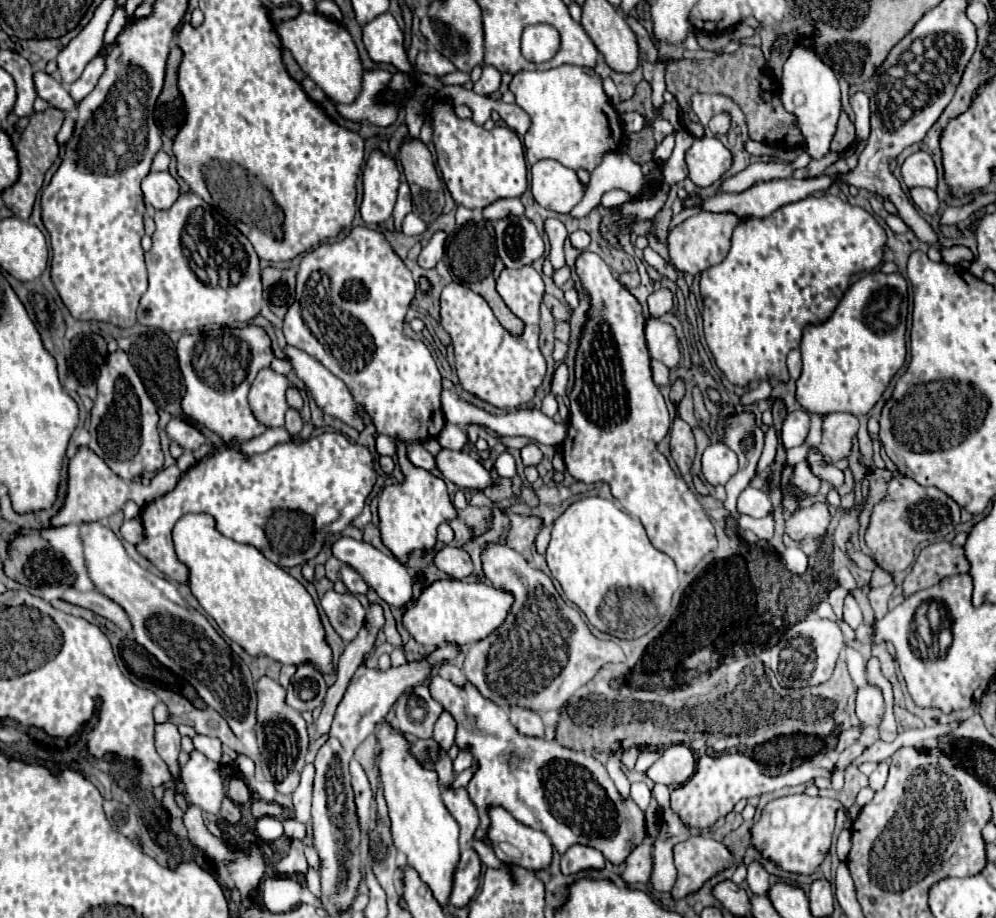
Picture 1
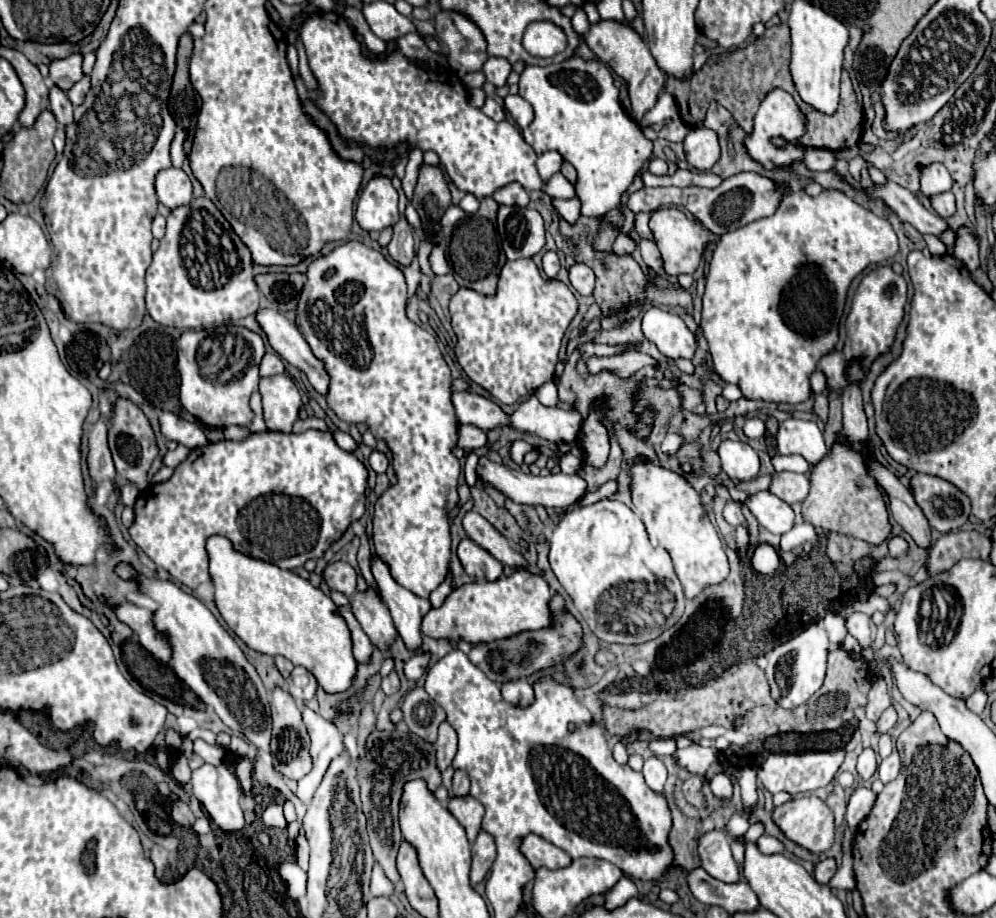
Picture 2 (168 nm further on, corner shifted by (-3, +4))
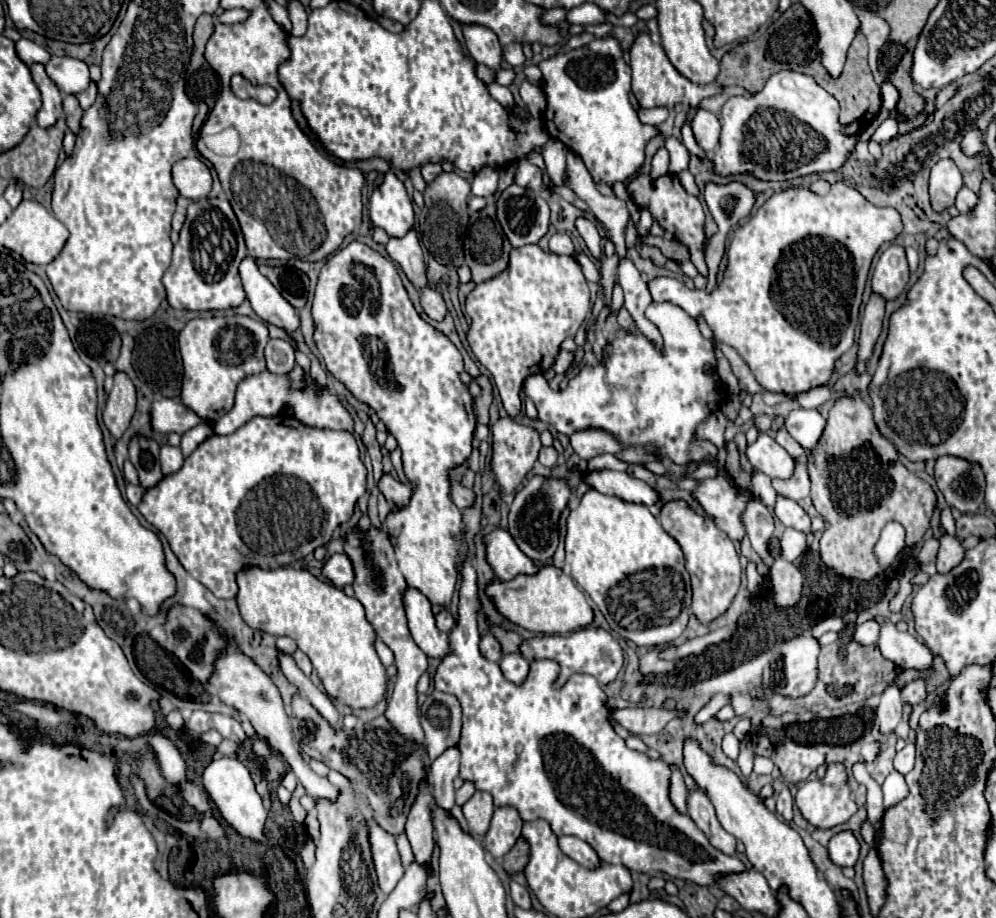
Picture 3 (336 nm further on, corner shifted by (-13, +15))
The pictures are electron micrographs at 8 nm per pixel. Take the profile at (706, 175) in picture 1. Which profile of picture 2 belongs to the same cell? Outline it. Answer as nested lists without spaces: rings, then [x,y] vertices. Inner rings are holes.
[[[692,128],[684,140],[684,152],[690,166],[696,170],[710,170],[720,158],[718,136],[710,128]]]

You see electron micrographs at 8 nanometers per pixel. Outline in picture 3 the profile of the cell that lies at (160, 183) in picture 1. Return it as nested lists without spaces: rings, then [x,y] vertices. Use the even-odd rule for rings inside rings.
[[[196,155],[176,161],[172,167],[172,179],[178,193],[188,199],[208,197],[212,187],[210,169]]]

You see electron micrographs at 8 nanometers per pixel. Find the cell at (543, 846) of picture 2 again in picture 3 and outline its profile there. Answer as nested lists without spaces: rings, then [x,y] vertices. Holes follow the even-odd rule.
[[[562,835],[562,837],[558,837],[558,845],[560,845],[564,855],[568,855],[570,859],[578,861],[580,865],[584,865],[588,869],[592,869],[592,867],[596,867],[600,863],[600,857],[596,855],[596,851],[586,841],[582,841],[578,837]]]

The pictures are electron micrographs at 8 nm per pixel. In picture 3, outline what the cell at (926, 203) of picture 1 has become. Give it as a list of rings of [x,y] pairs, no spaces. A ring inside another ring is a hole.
[[[962,187],[960,191],[958,191],[958,195],[956,195],[956,209],[960,211],[960,213],[968,213],[974,205],[976,205],[976,201],[978,201],[978,197],[976,197],[976,193],[974,191],[970,191],[968,187]]]

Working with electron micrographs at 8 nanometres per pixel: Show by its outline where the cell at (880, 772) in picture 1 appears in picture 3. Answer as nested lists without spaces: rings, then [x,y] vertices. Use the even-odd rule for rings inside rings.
[[[914,733],[906,739],[906,747],[896,753],[894,757],[894,769],[902,775],[906,775],[914,767]]]

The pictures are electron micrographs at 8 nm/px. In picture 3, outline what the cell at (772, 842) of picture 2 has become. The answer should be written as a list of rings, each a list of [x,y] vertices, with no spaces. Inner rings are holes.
[[[784,788],[777,796],[777,813],[781,815],[785,822],[793,819],[794,801],[789,788]]]

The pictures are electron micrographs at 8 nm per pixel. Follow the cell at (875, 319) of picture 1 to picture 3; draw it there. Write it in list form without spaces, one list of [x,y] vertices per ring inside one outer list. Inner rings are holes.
[[[890,245],[882,253],[874,269],[872,291],[880,295],[884,301],[896,301],[904,293],[908,279],[910,279],[910,271],[908,271],[904,247]]]

